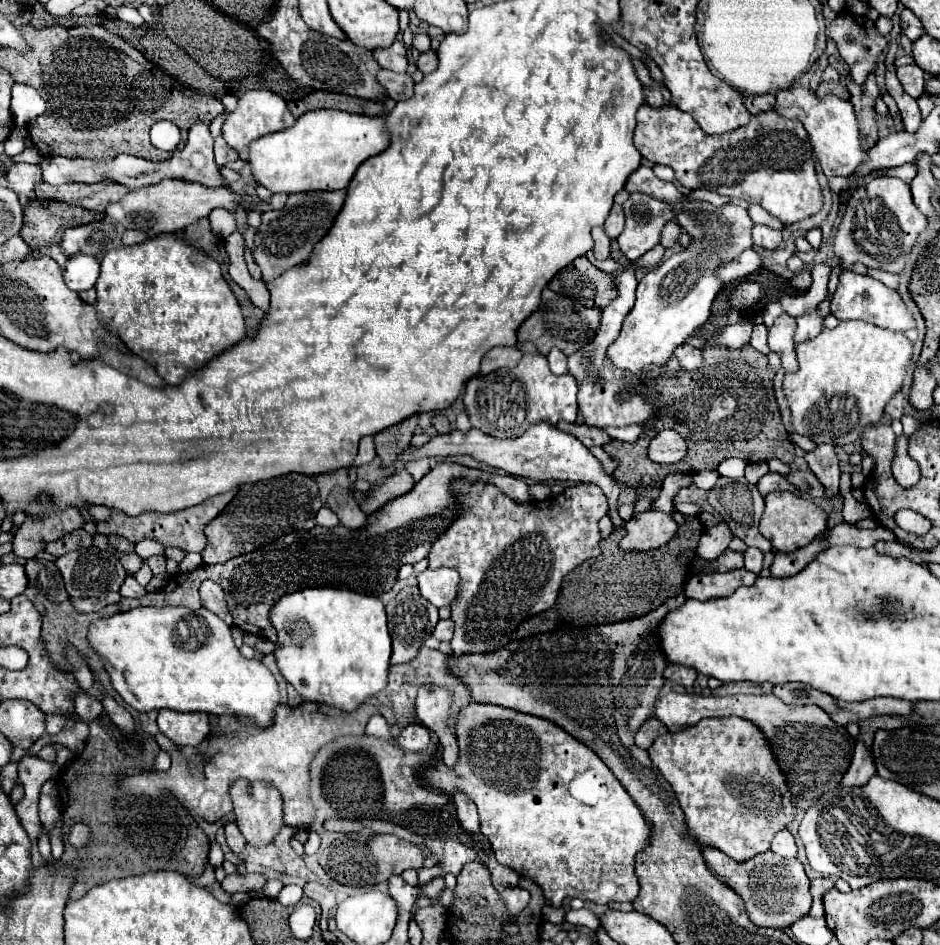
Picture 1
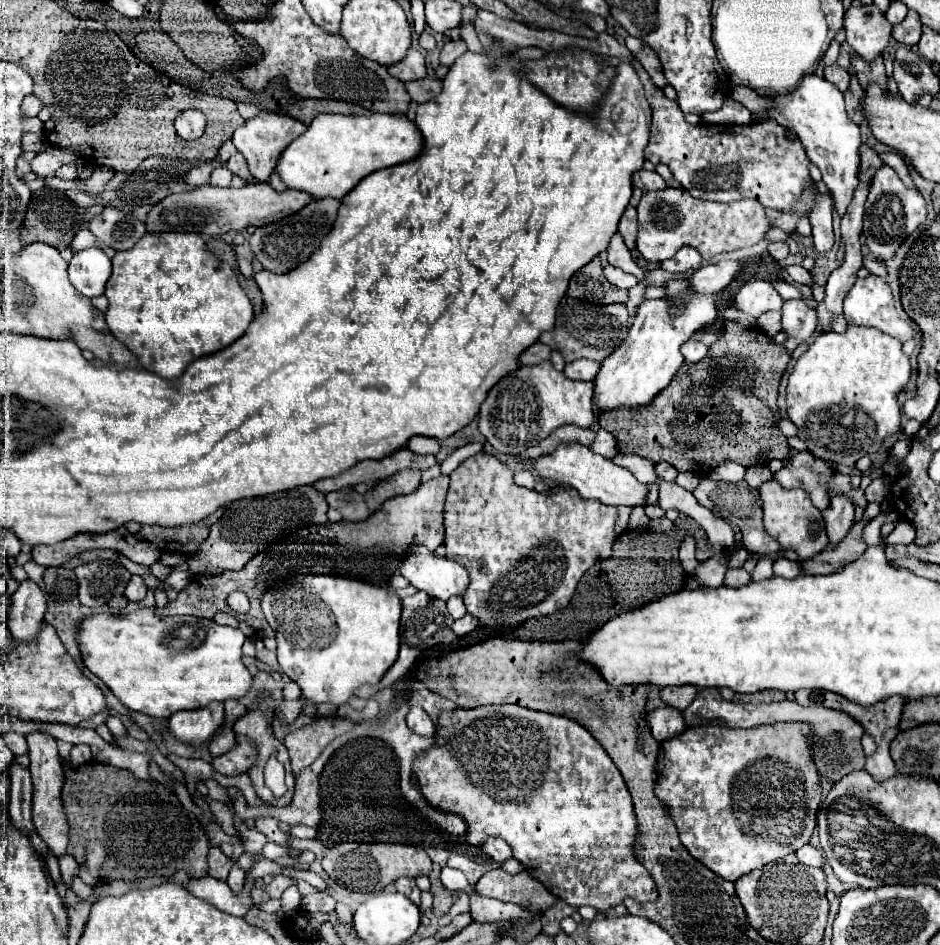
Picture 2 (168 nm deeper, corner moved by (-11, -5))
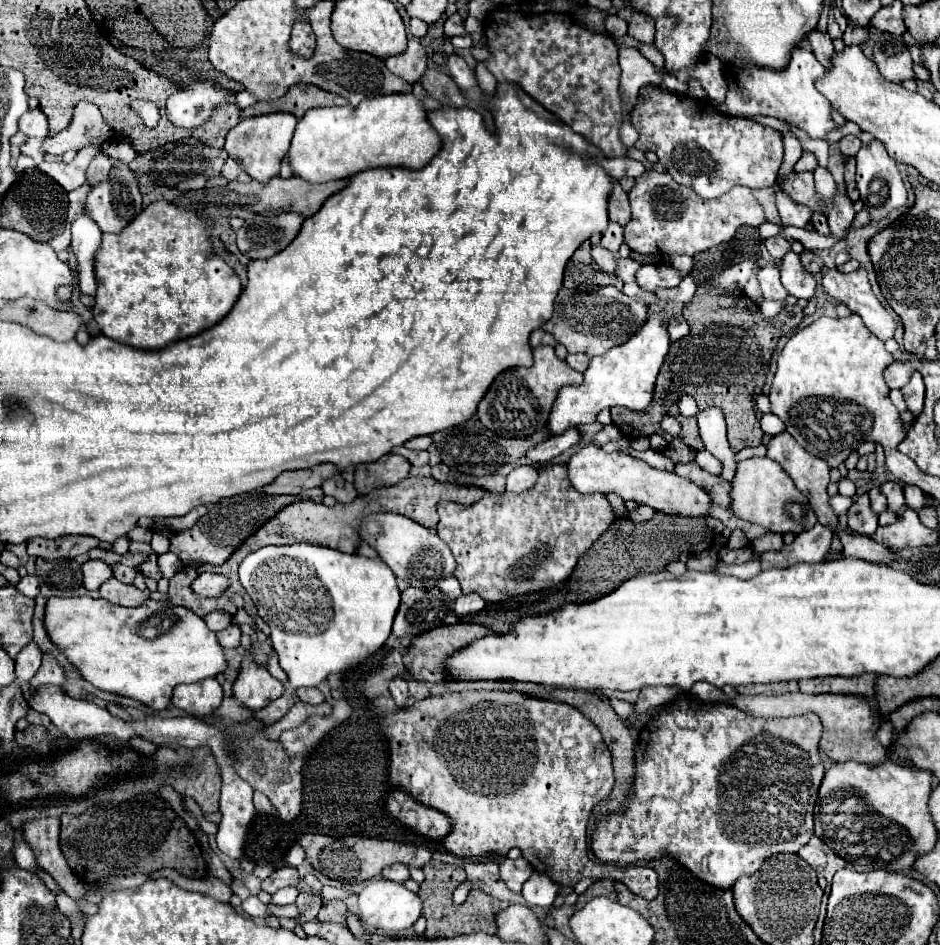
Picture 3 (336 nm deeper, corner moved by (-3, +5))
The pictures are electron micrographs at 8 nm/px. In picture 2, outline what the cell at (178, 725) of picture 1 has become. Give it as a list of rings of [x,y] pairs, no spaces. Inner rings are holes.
[[[210,704],[198,710],[182,710],[170,716],[168,732],[194,748],[202,748],[224,722],[224,704]]]

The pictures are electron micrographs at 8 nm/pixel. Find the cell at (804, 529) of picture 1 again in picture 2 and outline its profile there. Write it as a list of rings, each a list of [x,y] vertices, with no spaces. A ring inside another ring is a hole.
[[[770,480],[760,486],[760,496],[764,508],[764,528],[780,544],[782,550],[790,548],[798,554],[800,560],[808,560],[828,546],[828,534],[820,510],[810,502],[802,488],[784,490],[776,480]]]

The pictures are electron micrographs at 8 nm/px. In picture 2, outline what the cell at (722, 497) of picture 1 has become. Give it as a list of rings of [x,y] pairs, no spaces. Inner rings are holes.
[[[702,478],[694,490],[694,496],[702,506],[710,508],[716,516],[720,516],[720,518],[724,518],[730,524],[740,528],[742,544],[748,552],[752,552],[752,554],[776,554],[776,552],[780,552],[778,542],[774,538],[770,538],[762,526],[762,504],[760,504],[758,488],[750,488],[748,482],[744,482],[744,480],[730,484],[730,482],[716,482],[710,478]]]

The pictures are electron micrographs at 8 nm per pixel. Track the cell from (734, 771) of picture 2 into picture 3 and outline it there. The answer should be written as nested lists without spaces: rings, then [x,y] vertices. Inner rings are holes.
[[[680,694],[672,702],[660,706],[658,714],[648,720],[648,724],[642,728],[638,742],[636,742],[636,774],[632,782],[630,796],[626,798],[624,806],[608,816],[602,816],[596,822],[596,828],[592,832],[592,852],[602,862],[618,862],[618,864],[634,864],[638,860],[656,860],[668,854],[676,862],[680,862],[686,870],[690,870],[696,878],[702,882],[716,886],[720,890],[730,890],[734,882],[740,876],[752,876],[764,860],[768,860],[772,854],[780,852],[798,852],[814,834],[814,804],[818,798],[818,788],[824,776],[822,758],[818,752],[818,742],[822,734],[822,724],[816,714],[804,714],[794,718],[754,718],[746,712],[738,710],[730,704],[710,704],[700,702],[694,694]]]

